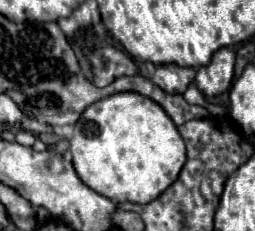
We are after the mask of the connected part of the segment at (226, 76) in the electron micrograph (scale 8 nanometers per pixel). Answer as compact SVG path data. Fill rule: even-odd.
M220 48L214 52L212 62L202 66L196 74L196 86L204 96L218 96L226 92L234 78L234 52L230 48Z

